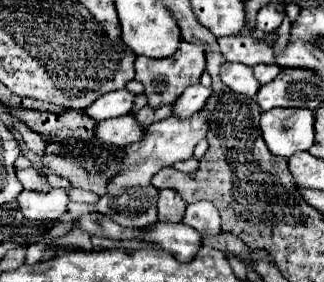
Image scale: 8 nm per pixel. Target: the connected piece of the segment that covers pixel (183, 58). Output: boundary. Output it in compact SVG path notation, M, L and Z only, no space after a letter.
M181 42L179 50L173 56L169 56L169 58L153 60L153 58L139 56L135 60L135 80L143 82L145 94L149 98L149 106L153 106L153 108L173 104L183 94L183 90L187 86L199 82L199 76L203 74L203 70L205 70L205 52L203 52L203 46L189 44L189 42Z

